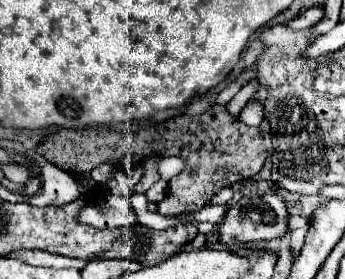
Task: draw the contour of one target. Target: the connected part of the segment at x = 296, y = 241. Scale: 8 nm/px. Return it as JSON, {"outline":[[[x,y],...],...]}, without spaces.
{"outline":[[[306,224],[306,226],[303,225],[303,227],[299,227],[299,229],[295,229],[295,231],[291,231],[290,233],[290,247],[295,257],[298,257],[300,254],[307,232],[308,225]]]}

